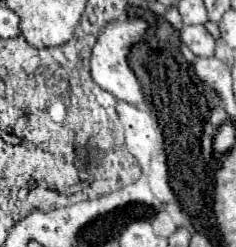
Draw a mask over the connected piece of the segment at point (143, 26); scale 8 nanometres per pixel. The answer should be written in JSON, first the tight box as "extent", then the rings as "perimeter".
{"extent":[90,19,148,105],"perimeter":[[[126,19],[122,23],[108,23],[104,27],[104,31],[100,33],[94,49],[92,49],[92,59],[90,59],[90,71],[92,71],[92,79],[102,87],[106,89],[108,93],[112,93],[114,97],[126,101],[126,103],[132,103],[132,105],[140,105],[144,101],[144,95],[142,95],[142,89],[138,85],[138,79],[136,75],[132,73],[132,69],[128,67],[128,51],[134,43],[142,41],[144,35],[146,35],[146,29],[148,29],[148,23],[140,21],[140,19]]]}

